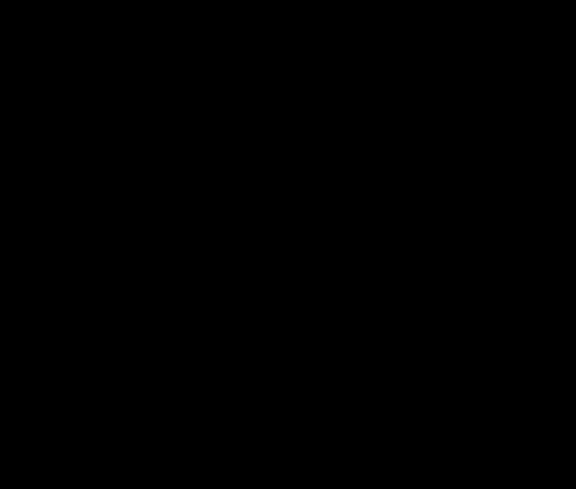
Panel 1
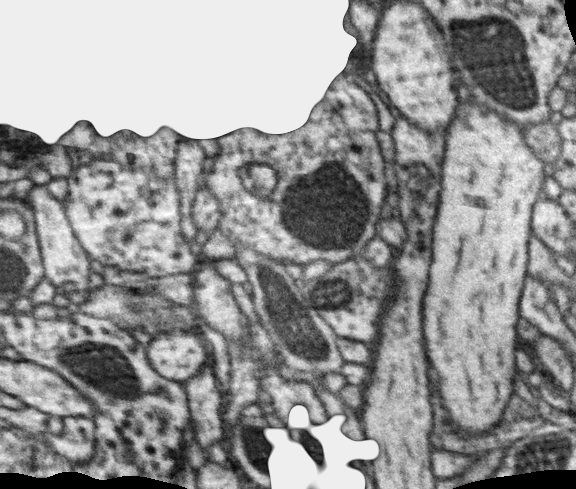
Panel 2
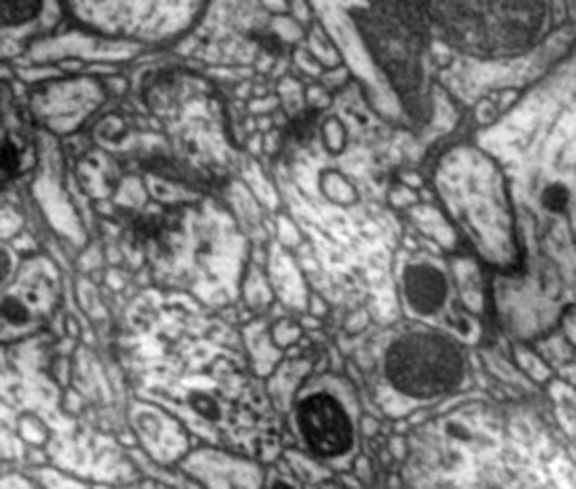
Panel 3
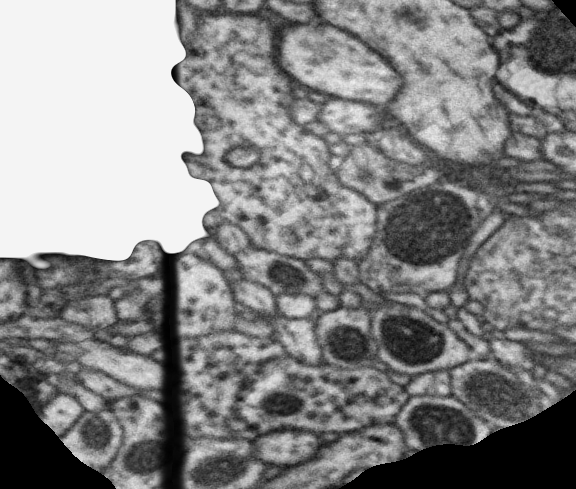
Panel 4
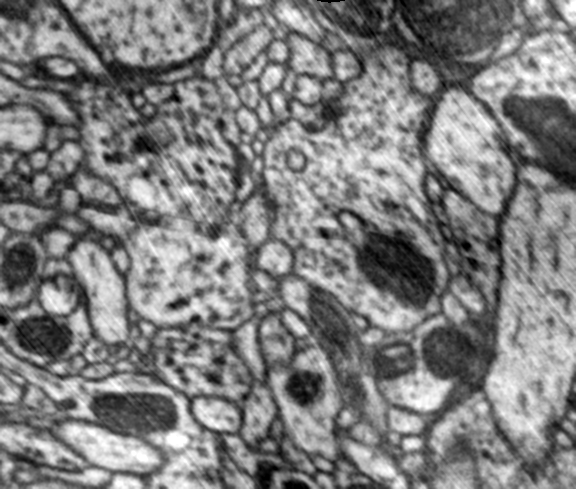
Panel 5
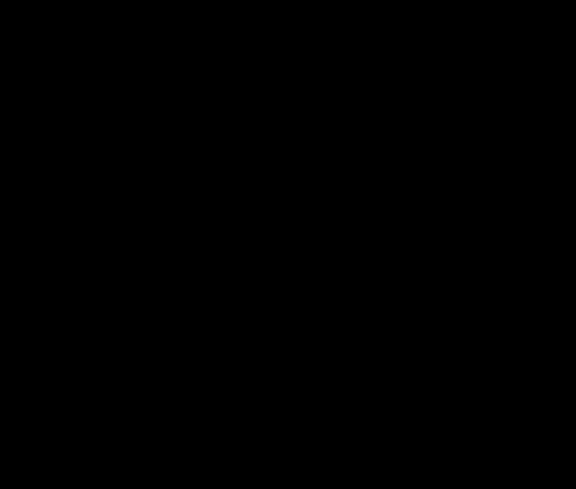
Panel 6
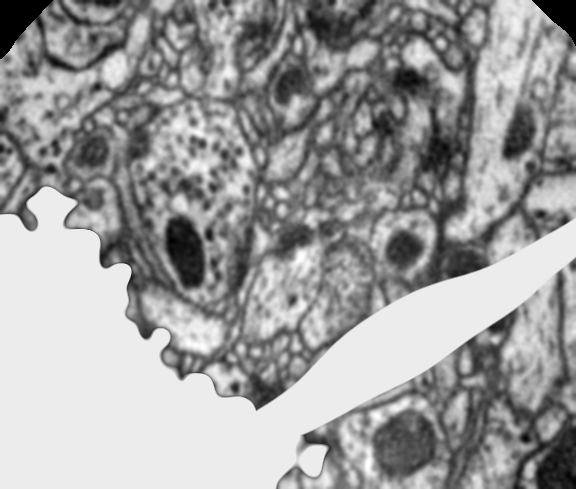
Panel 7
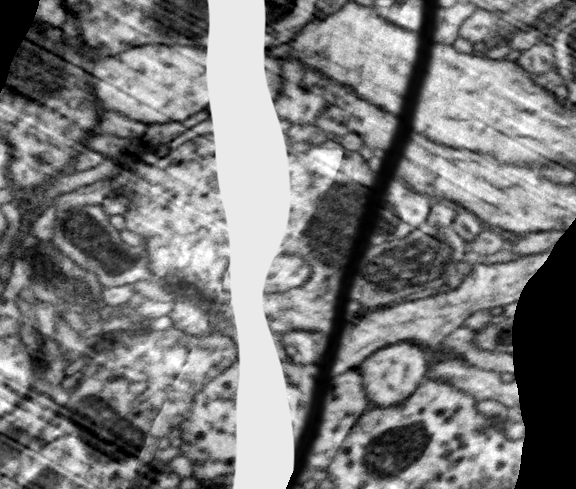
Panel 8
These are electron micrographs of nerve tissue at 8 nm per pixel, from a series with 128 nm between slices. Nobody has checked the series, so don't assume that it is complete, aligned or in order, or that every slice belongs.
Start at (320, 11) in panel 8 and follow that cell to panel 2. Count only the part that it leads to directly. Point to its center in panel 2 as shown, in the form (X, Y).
(544, 141)

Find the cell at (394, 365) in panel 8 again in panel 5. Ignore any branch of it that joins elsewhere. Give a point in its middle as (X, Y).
(217, 414)

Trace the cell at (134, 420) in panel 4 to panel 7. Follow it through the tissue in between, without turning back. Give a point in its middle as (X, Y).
(73, 45)

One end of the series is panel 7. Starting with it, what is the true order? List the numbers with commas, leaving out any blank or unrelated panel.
7, 3, 4, 5, 2, 8

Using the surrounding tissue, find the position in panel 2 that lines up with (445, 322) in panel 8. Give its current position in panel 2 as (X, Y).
(253, 378)

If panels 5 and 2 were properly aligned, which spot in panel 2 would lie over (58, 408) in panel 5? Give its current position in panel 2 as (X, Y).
(9, 347)

